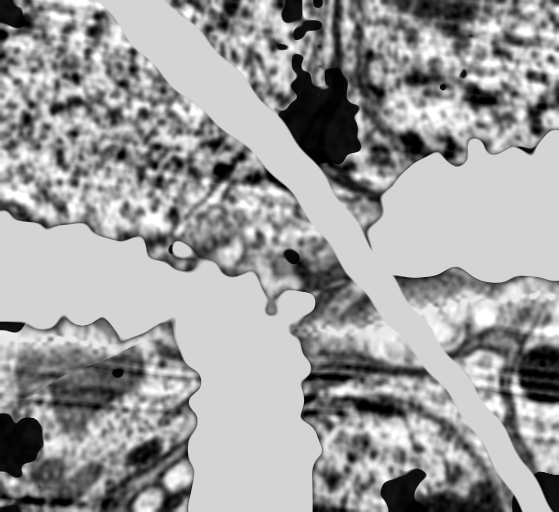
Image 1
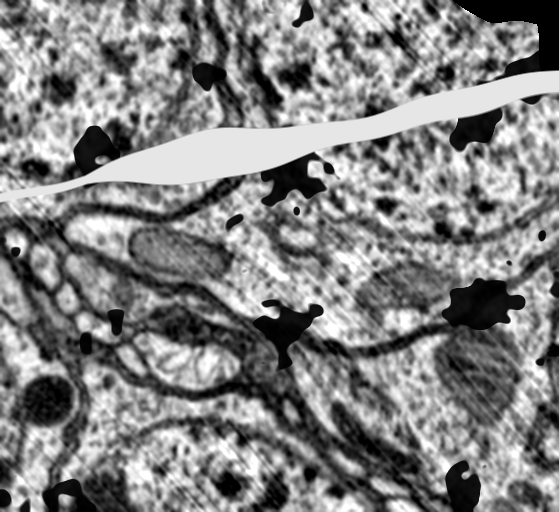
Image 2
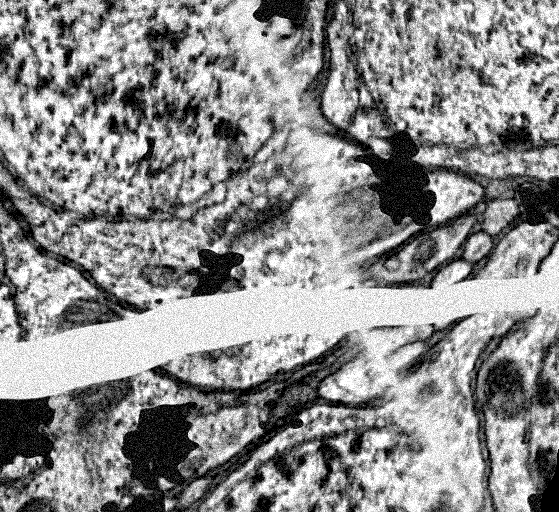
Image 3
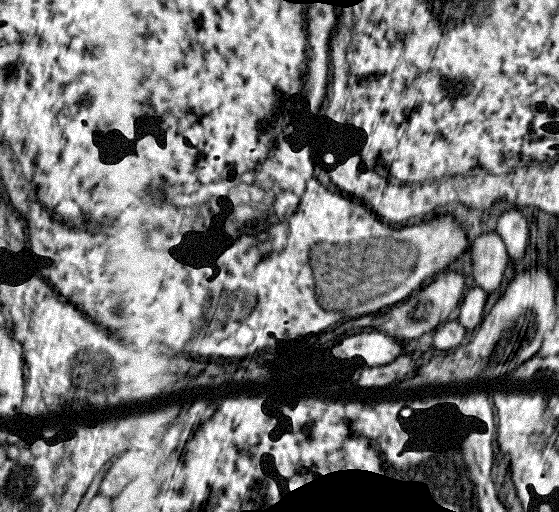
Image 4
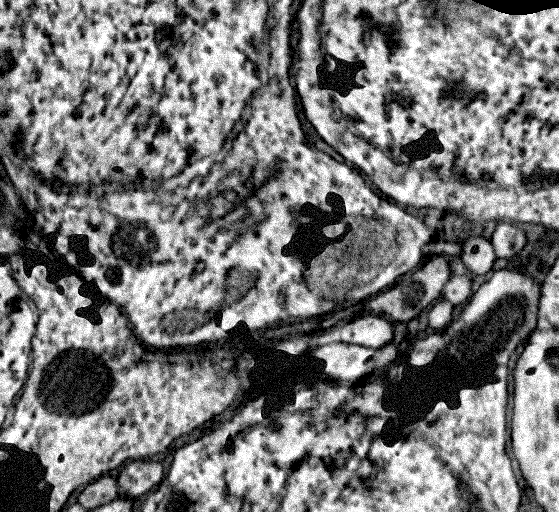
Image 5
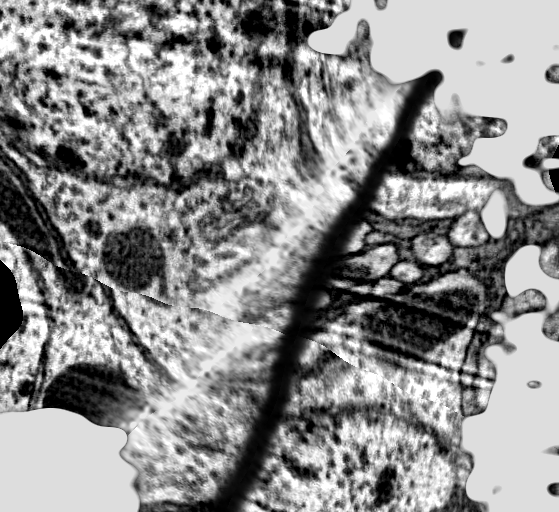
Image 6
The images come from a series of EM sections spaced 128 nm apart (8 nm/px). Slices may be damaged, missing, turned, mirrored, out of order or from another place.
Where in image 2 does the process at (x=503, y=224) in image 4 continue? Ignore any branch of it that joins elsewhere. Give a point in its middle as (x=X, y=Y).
(x=16, y=241)

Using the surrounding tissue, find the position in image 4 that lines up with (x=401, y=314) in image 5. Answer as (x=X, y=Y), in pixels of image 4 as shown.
(x=396, y=334)

